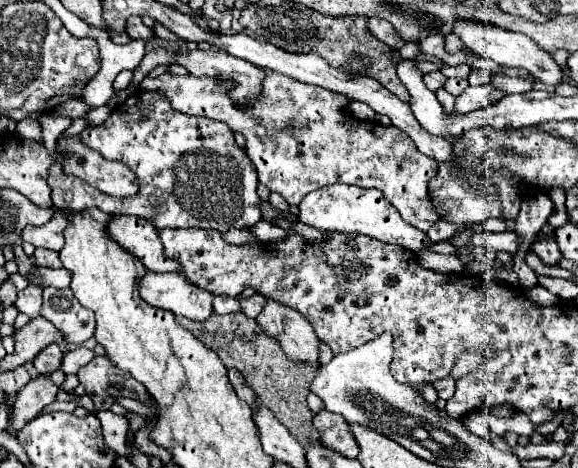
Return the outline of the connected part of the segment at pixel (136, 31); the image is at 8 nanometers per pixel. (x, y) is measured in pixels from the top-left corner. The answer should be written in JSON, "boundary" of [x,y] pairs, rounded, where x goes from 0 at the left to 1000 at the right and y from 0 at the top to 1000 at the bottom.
{"boundary":[[[227,34],[220,38],[216,47],[216,68],[227,77],[227,81],[265,81],[265,64],[254,60],[247,47],[244,47],[244,34]]]}

